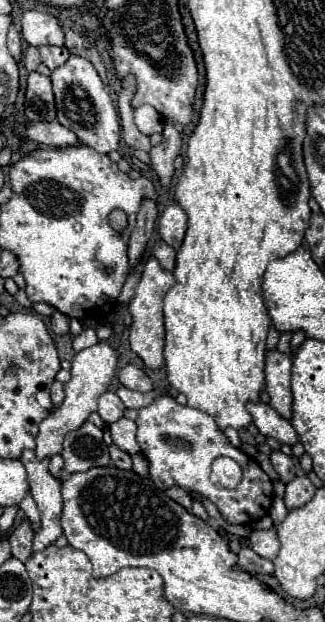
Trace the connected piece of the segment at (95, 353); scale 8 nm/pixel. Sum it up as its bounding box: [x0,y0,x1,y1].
[35,343,117,459]

